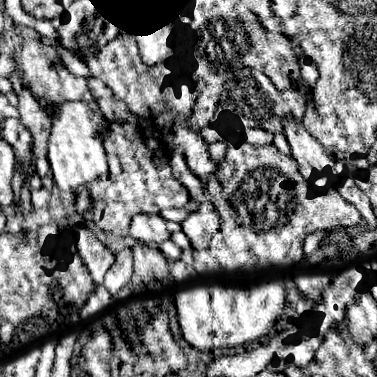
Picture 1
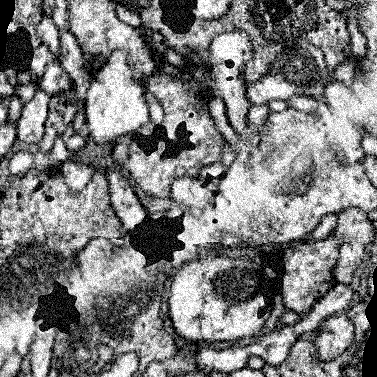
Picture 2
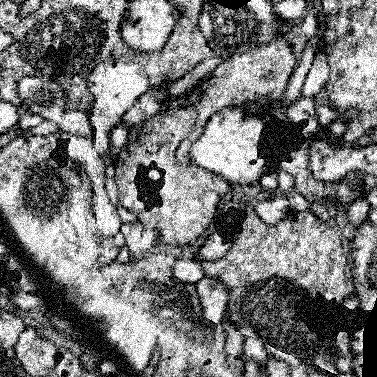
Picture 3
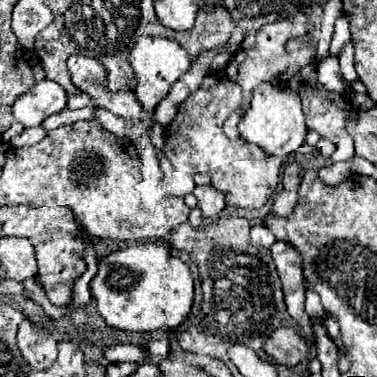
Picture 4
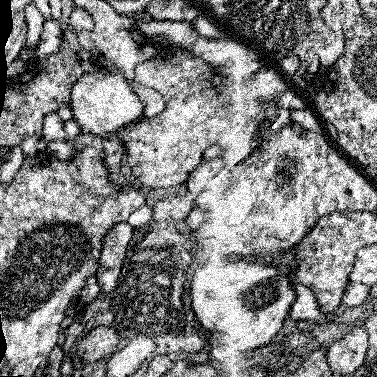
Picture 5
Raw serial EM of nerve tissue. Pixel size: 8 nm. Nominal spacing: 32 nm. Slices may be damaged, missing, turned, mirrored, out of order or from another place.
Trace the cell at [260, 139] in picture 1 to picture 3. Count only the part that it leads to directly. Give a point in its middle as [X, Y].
[28, 122]

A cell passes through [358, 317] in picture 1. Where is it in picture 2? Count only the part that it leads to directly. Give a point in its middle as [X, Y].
[335, 336]

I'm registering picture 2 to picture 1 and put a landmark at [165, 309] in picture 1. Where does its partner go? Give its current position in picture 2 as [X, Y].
[155, 302]

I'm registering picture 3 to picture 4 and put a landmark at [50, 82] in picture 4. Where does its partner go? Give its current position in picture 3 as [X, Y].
[2, 101]

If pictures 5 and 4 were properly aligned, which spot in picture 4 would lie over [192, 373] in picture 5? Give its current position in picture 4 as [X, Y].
[187, 371]

